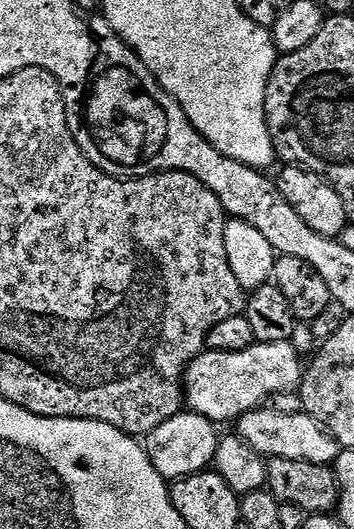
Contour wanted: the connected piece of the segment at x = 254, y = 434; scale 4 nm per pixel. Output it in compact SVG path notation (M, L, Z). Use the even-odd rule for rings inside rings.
M252 410L236 422L237 436L241 437L255 454L266 459L286 458L312 462L315 465L331 466L335 462L335 442L311 416L300 411L286 415L266 410Z

